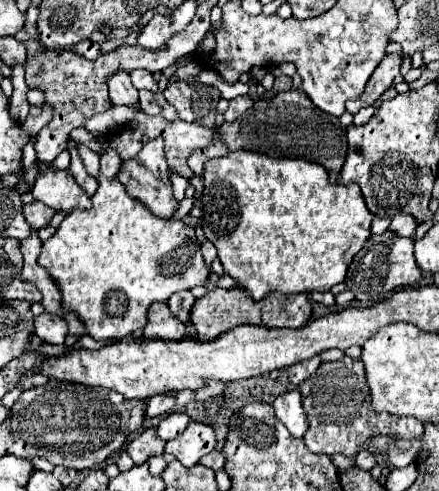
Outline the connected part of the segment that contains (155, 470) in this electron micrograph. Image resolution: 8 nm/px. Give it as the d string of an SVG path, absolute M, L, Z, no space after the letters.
M161 453L159 457L151 457L151 461L149 461L151 473L153 473L153 475L161 475L163 469L165 469L171 461L175 461L175 457L171 457L169 453Z

